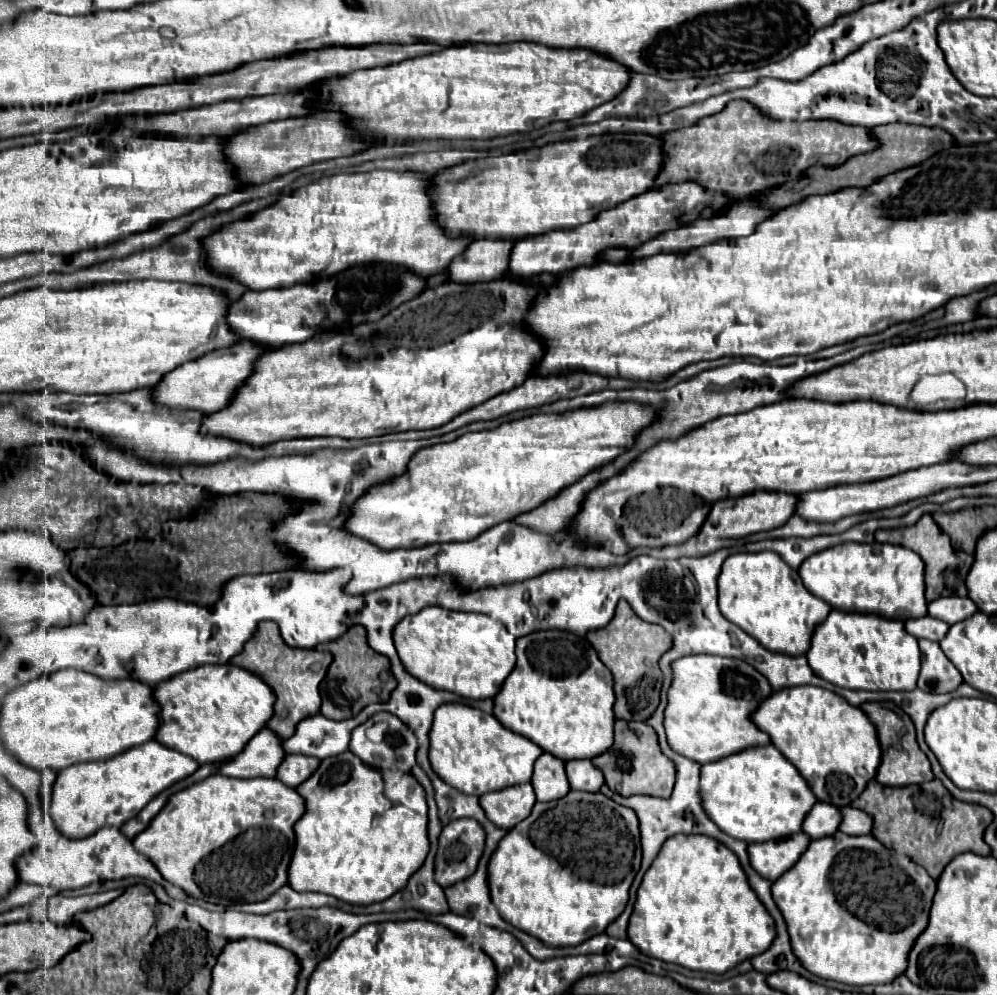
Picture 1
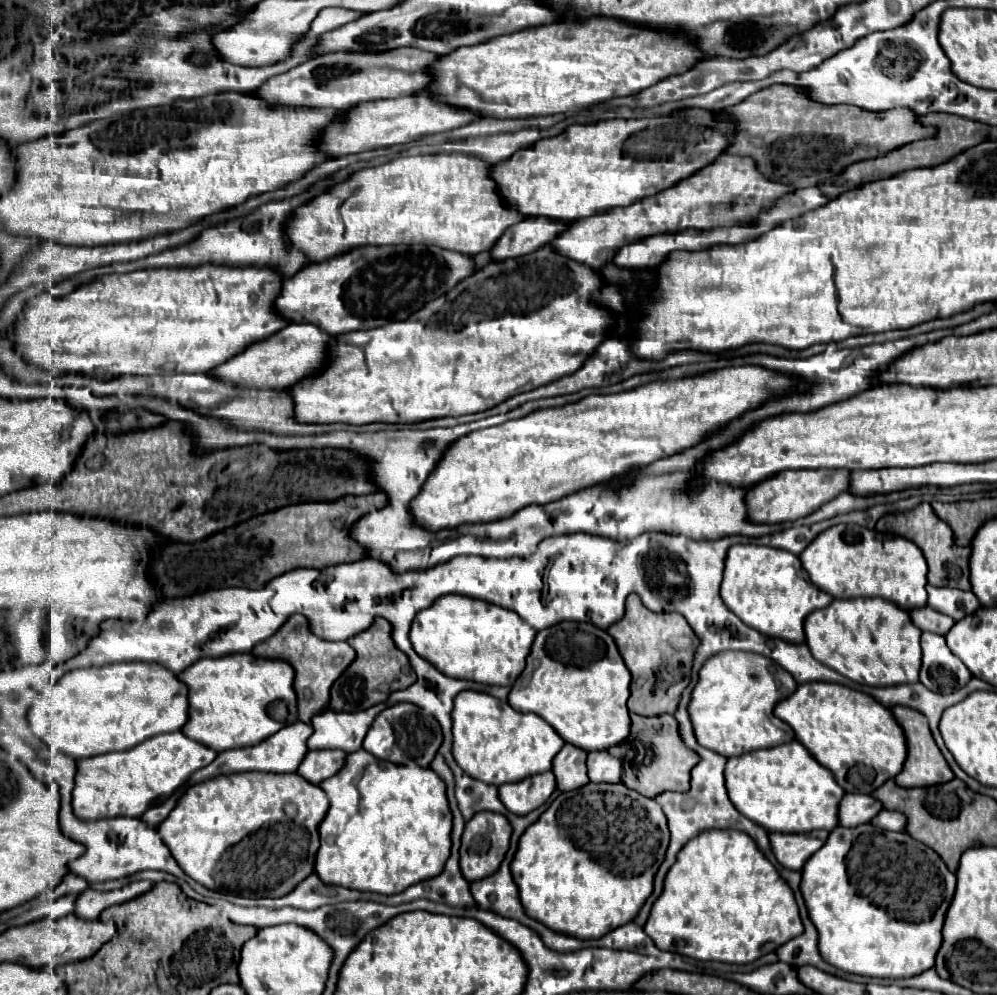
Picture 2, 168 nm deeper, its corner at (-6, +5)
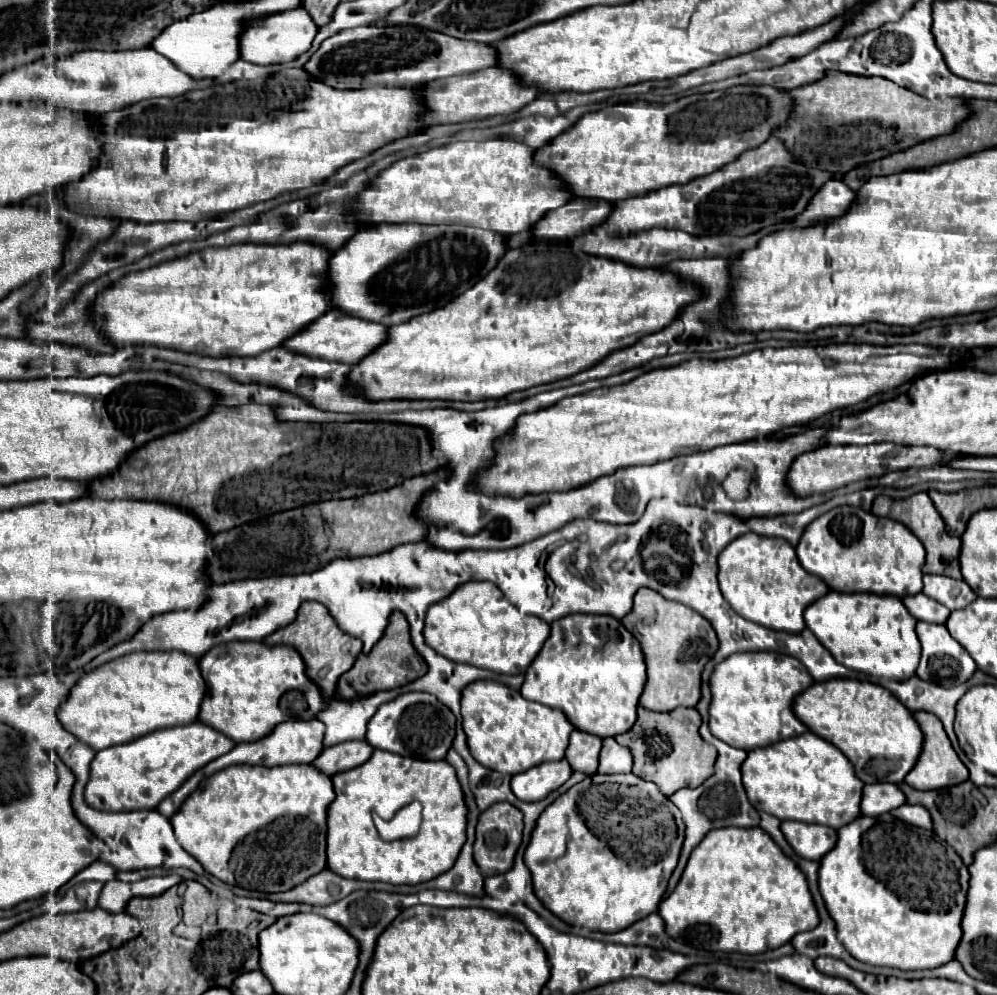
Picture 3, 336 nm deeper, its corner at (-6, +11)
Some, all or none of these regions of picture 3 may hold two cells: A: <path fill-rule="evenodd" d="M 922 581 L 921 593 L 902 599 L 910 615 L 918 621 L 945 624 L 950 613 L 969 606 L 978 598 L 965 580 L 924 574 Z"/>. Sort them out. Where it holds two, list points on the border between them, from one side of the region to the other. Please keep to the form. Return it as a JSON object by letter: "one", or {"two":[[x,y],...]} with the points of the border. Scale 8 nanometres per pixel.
{"A":{"two":[[922,593],[927,594],[952,611]]}}

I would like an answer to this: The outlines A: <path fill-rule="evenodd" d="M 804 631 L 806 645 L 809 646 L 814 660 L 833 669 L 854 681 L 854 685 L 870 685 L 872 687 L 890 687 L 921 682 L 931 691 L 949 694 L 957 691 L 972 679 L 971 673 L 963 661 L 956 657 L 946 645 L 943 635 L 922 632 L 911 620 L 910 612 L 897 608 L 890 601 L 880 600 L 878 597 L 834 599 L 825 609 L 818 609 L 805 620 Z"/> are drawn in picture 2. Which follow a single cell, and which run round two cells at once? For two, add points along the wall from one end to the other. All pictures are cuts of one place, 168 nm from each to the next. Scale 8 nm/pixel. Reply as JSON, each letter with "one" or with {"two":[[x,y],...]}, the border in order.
{"A":{"two":[[922,632],[919,639],[922,651],[918,675],[920,681]]}}

